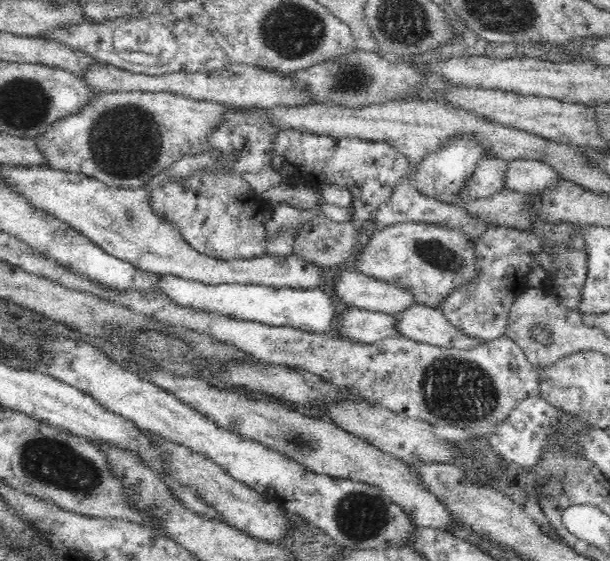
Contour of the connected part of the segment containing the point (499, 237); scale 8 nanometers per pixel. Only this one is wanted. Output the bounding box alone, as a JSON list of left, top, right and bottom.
[439,225,545,343]

